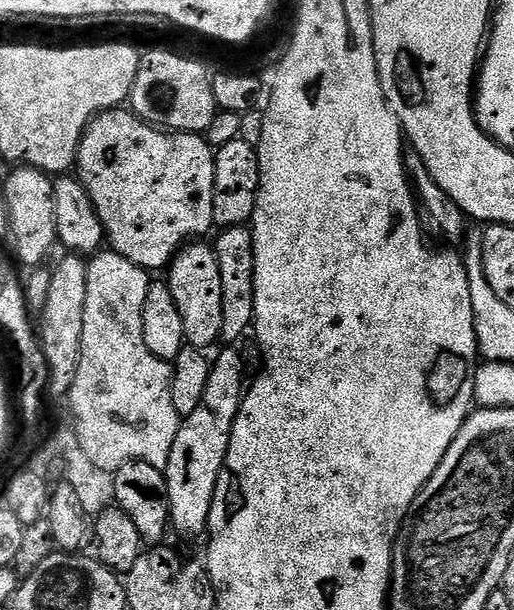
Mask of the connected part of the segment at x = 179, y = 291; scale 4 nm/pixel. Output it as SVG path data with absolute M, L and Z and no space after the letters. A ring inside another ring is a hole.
M192 241L177 251L176 258L167 268L166 282L182 313L184 338L187 346L208 349L217 338L221 338L224 329L224 310L222 309L222 277L218 273L218 257L211 246L204 241Z

